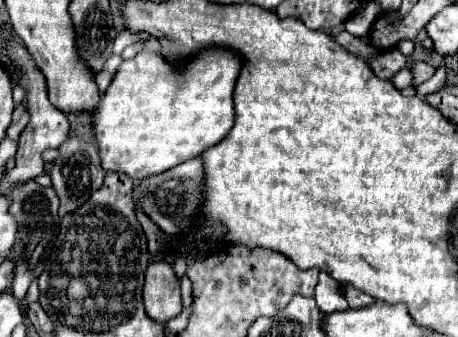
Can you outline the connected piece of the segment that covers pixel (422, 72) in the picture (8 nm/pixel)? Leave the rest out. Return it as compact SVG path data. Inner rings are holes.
M416 63L410 67L414 71L414 77L416 77L416 83L422 83L426 79L430 79L434 75L434 67L430 67L428 63Z

